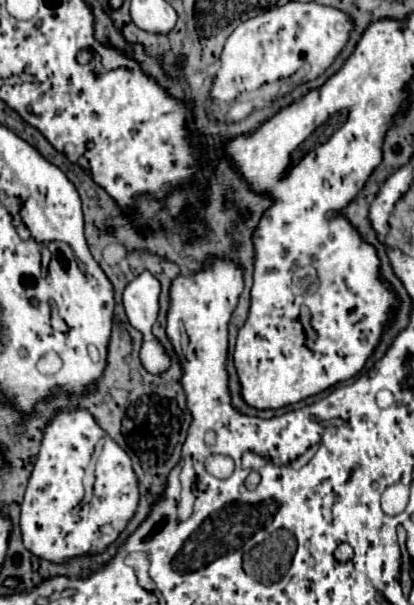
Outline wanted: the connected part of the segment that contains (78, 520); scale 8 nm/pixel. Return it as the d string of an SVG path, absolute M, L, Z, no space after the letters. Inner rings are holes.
M59 409L43 431L37 463L21 505L21 533L25 547L37 557L53 563L61 563L81 553L99 553L119 537L135 515L137 503L139 487L129 455L99 427L87 409ZM97 445L101 445L101 453L95 461L93 491L89 499L85 499L83 475Z

